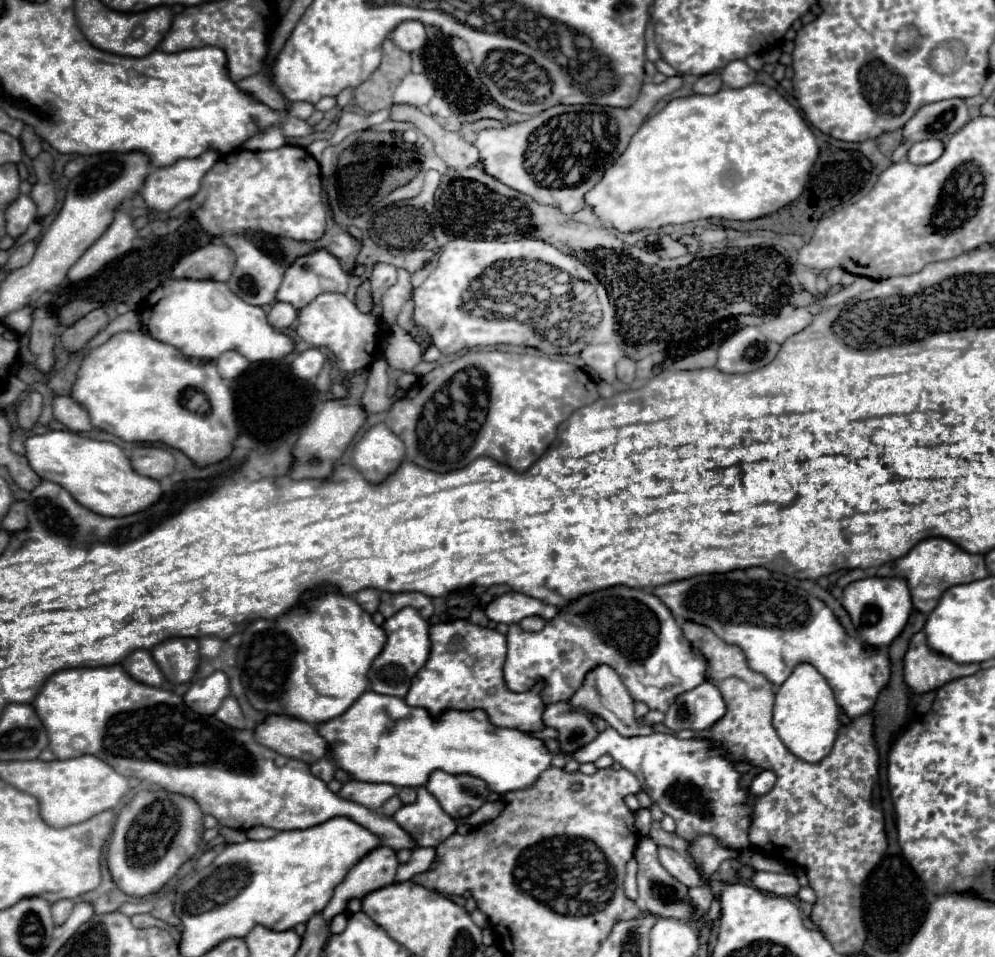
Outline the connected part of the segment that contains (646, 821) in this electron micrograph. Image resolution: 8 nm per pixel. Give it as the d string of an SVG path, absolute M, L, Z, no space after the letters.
M639 810L637 816L635 816L635 824L637 824L637 830L641 836L649 836L651 832L651 824L653 824L653 818L651 818L651 812L649 810Z

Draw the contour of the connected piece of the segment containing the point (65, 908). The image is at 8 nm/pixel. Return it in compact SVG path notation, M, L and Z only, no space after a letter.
M59 900L57 904L53 904L51 914L53 914L55 924L63 924L69 918L69 914L73 910L73 904L75 904L75 900Z

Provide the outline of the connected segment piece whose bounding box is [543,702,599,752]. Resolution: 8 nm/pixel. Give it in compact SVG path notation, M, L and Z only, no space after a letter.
M557 702L547 706L543 712L543 723L559 730L559 740L565 752L573 752L575 748L591 742L599 734L585 716L585 712L573 710L569 702Z

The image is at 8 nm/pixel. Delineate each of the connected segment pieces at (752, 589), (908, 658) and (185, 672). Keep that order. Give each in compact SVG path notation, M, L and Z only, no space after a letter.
M731 570L725 574L695 576L695 578L679 580L673 584L665 584L655 588L653 594L667 604L673 616L709 626L725 642L741 646L741 650L747 656L749 668L763 674L771 684L781 686L793 674L793 668L797 668L797 664L803 664L803 662L813 664L819 670L819 674L829 682L829 686L835 692L837 704L851 720L869 714L871 708L875 706L879 692L889 684L891 664L883 648L869 648L861 644L859 638L851 638L825 602L817 600L815 596L809 596L801 588L793 588L785 584L783 580L771 578L771 580L755 582L755 580L749 580L743 570Z
M917 632L905 654L905 682L915 692L929 692L941 688L949 680L975 674L979 664L959 664L943 654L933 652L927 646L927 638L923 632Z
M169 638L157 644L151 654L167 680L181 684L191 680L199 664L199 642L197 638Z

